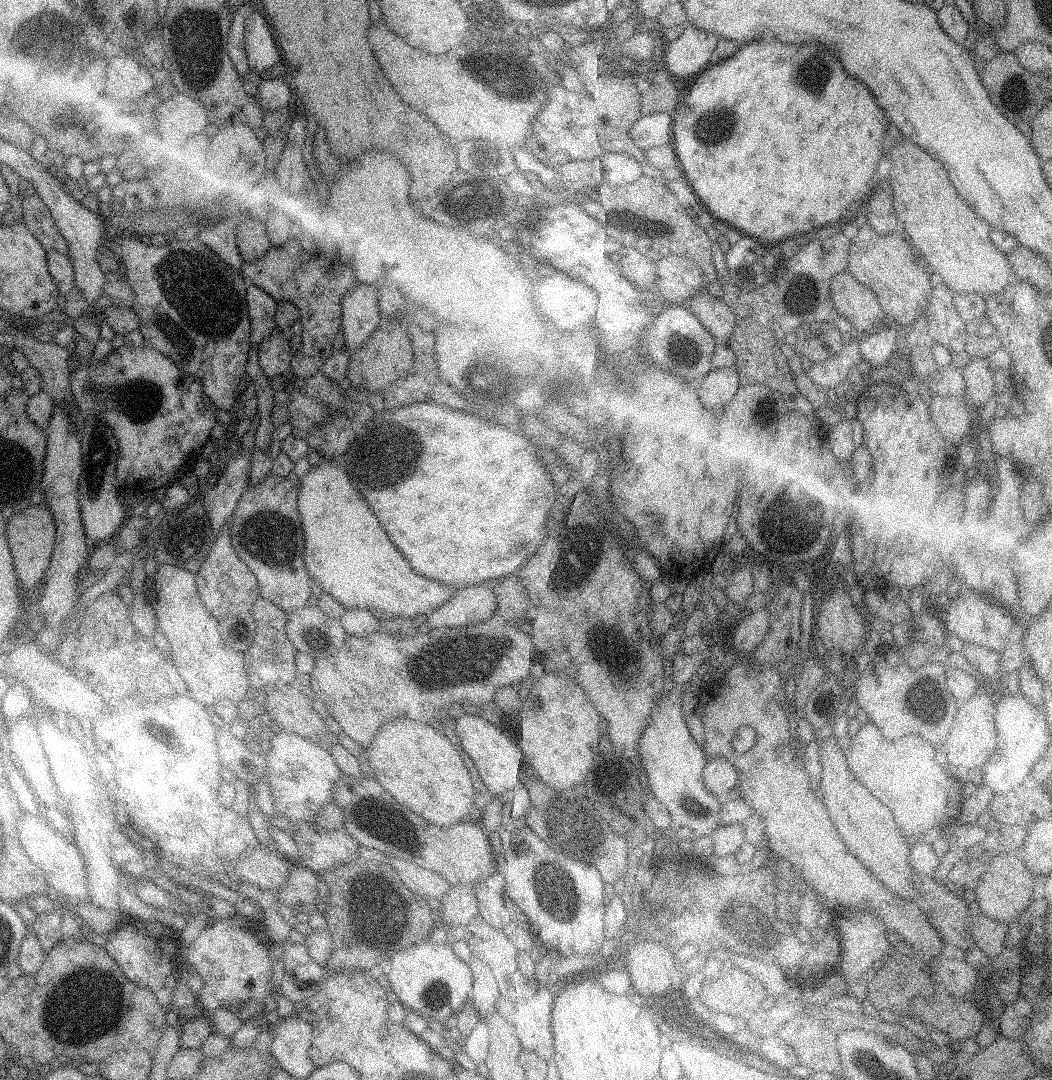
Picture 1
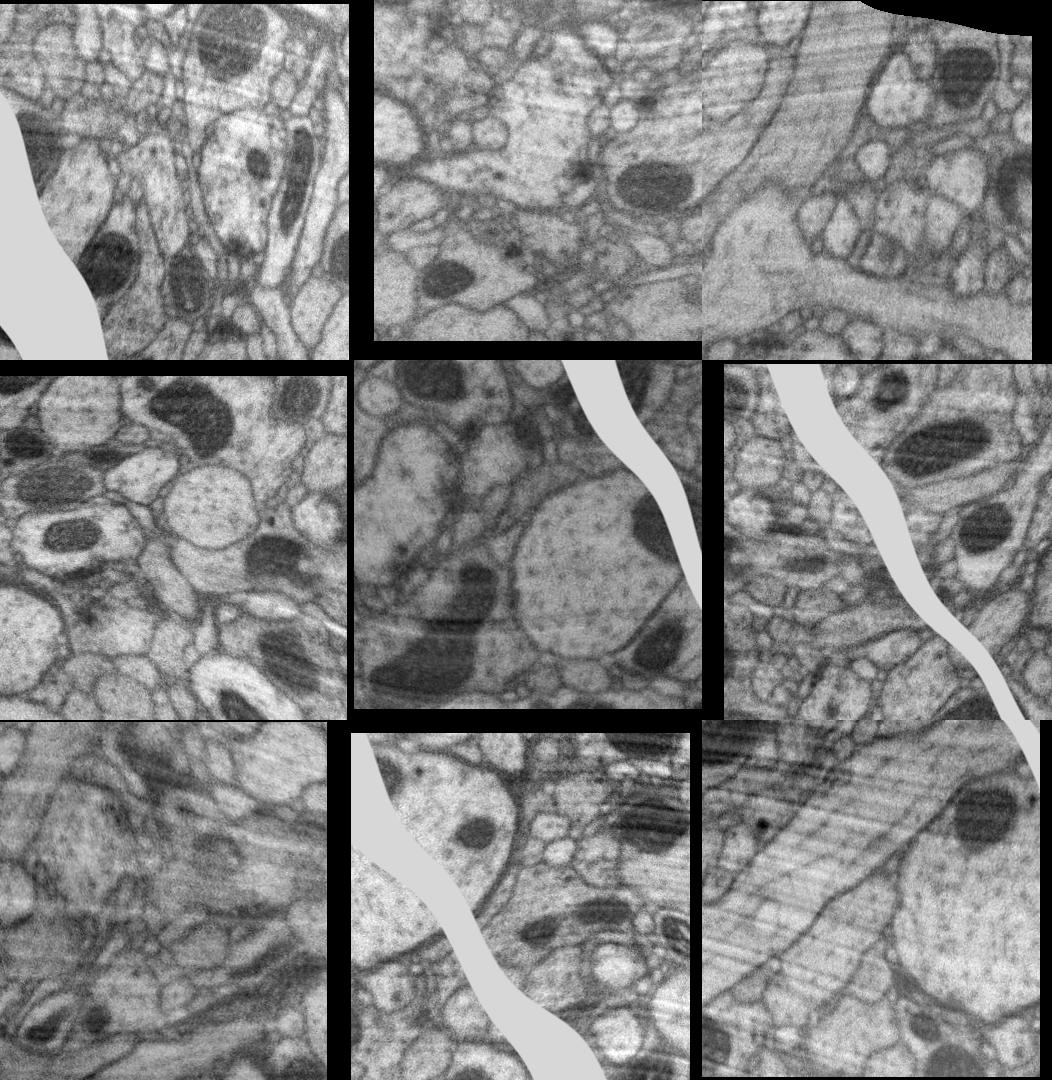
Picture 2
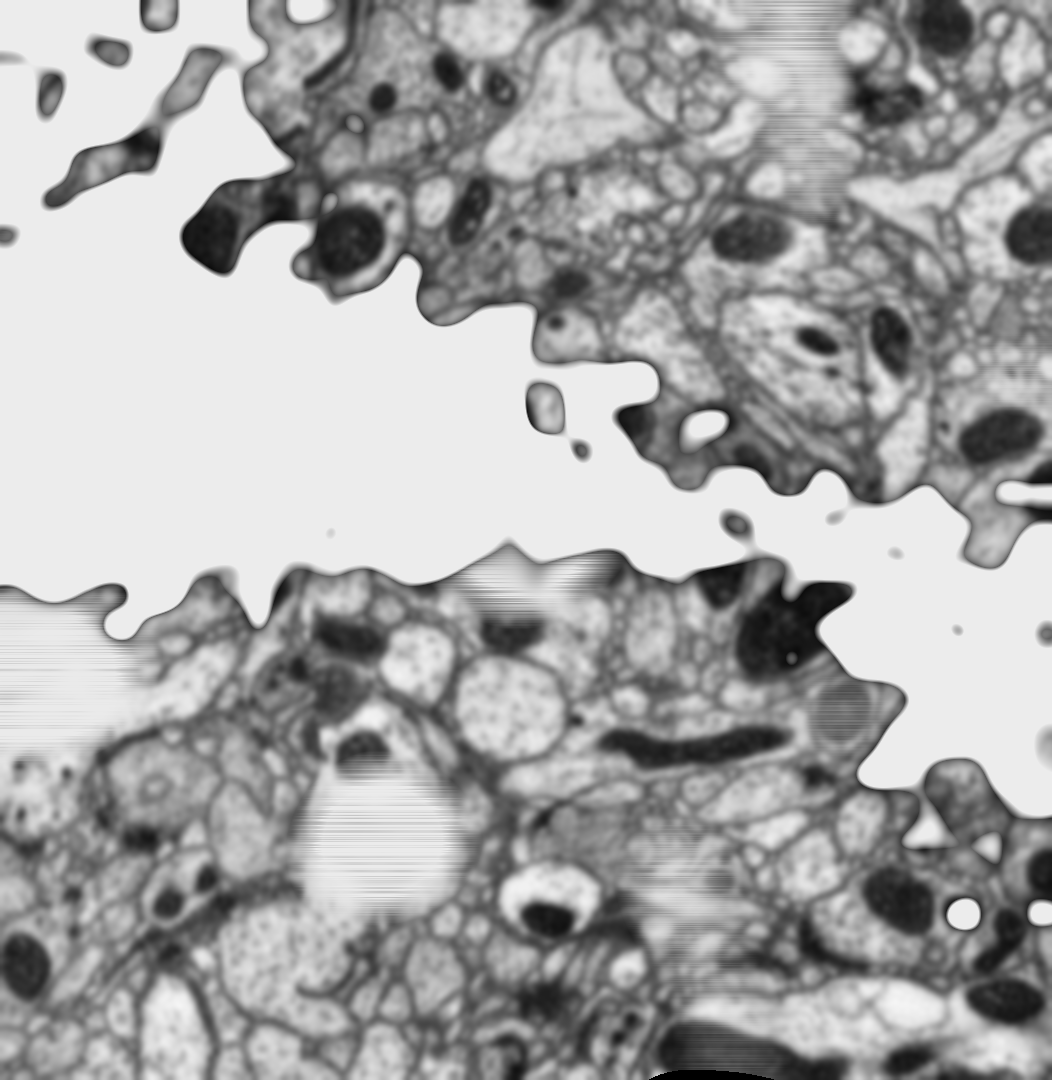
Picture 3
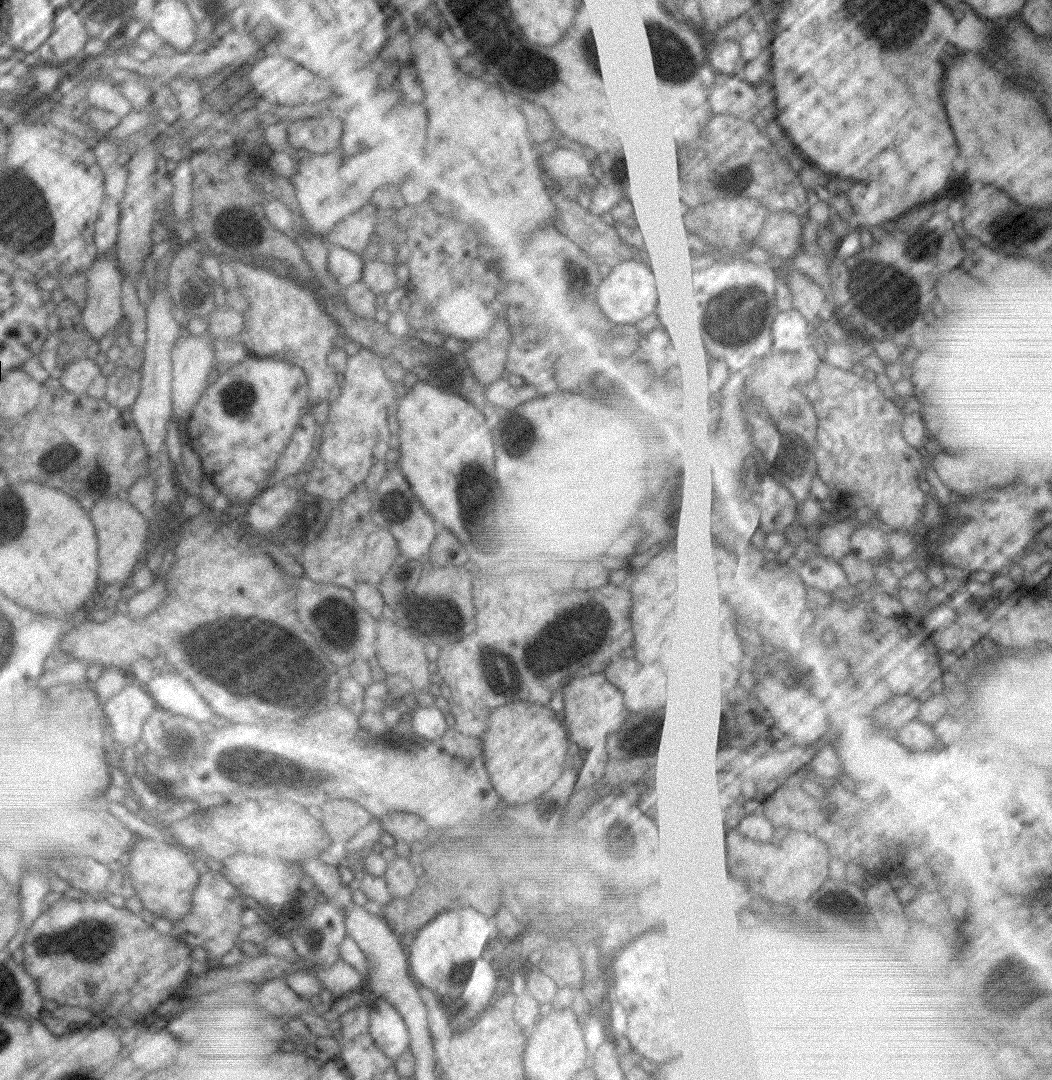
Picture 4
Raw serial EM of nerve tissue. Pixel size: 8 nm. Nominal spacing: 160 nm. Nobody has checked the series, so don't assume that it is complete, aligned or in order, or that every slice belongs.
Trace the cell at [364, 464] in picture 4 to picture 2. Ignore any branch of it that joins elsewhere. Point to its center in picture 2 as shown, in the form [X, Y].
[154, 160]

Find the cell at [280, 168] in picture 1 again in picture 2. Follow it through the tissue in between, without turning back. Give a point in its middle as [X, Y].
[839, 236]

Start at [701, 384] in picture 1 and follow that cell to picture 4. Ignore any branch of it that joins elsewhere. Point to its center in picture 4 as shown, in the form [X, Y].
[790, 332]

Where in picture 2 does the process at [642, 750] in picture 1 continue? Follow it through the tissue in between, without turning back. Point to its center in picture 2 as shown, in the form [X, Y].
[295, 752]

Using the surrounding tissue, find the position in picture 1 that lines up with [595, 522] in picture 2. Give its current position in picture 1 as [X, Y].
[473, 460]

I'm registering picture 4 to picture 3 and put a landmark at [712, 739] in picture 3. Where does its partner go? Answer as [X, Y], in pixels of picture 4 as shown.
[336, 768]

